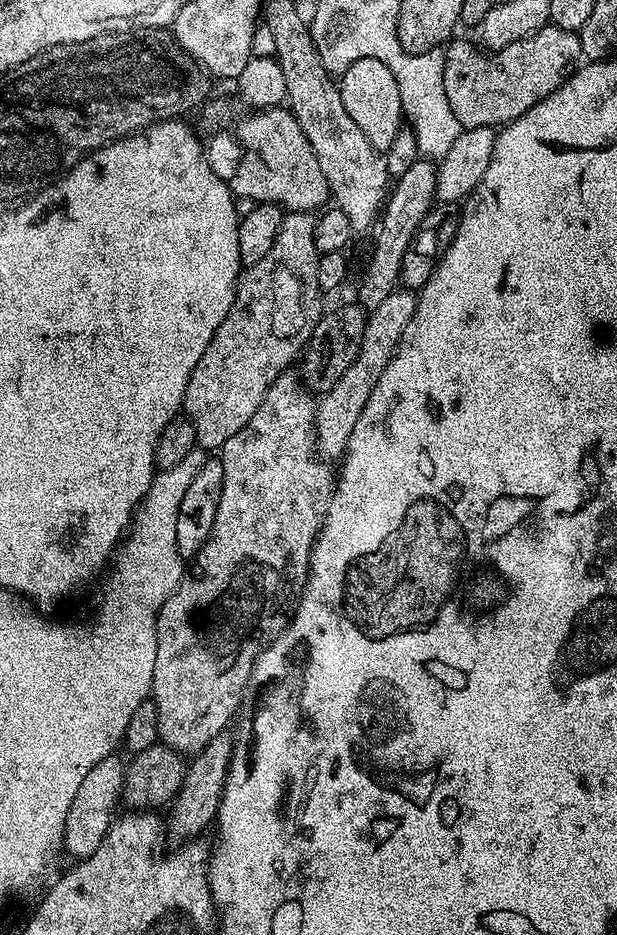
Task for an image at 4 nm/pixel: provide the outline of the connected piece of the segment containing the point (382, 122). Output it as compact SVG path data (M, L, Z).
M378 56L358 58L358 62L351 64L339 77L338 87L346 112L358 124L358 129L362 130L377 151L387 153L390 142L394 142L400 132L402 117L406 112L406 100L400 91L400 81L394 78L391 67Z

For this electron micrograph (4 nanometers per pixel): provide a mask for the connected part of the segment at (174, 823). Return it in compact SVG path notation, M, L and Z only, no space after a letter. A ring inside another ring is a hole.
M228 734L216 736L203 750L191 757L186 778L182 786L176 791L176 797L170 801L166 815L166 836L170 841L188 842L204 827L211 825L216 819L216 810L220 805L220 798L224 794L224 785L228 783L230 769L228 763L232 760L232 740Z

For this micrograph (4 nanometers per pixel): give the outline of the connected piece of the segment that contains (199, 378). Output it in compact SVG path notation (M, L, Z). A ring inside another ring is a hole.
M310 212L287 213L278 230L278 238L274 238L274 246L262 258L262 262L247 265L241 271L236 282L234 306L230 306L230 314L222 318L222 326L210 338L210 346L206 346L206 354L198 358L198 366L194 366L194 374L190 374L190 382L186 382L183 415L194 426L196 443L201 449L218 450L250 418L254 418L254 410L262 406L272 383L289 371L297 363L304 351L314 326L320 321L322 293L318 286L318 262L322 253L316 249L314 242L314 226L316 216Z

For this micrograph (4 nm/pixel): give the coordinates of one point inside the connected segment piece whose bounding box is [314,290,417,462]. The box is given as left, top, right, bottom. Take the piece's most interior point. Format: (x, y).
(337, 410)

